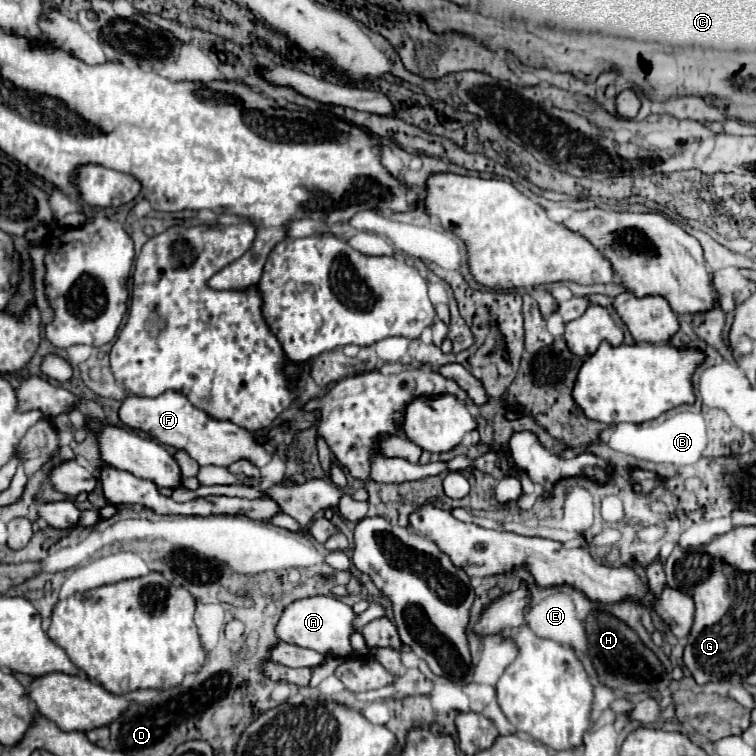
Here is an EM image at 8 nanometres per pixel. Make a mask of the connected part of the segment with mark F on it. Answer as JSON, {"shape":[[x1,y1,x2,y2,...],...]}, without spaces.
{"shape":[[166,390,156,398,140,398,136,394,128,394,128,398,120,406,120,420,132,430,142,430,162,444,184,450,200,466,228,466,238,458,246,458,258,468,270,462,270,454,256,442,250,432,244,432,244,428,228,420,214,420,204,410,196,408,184,394,174,390]]}

